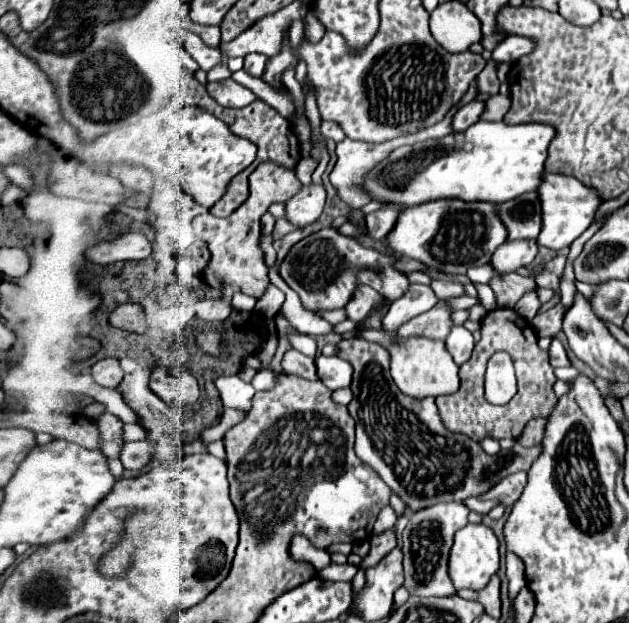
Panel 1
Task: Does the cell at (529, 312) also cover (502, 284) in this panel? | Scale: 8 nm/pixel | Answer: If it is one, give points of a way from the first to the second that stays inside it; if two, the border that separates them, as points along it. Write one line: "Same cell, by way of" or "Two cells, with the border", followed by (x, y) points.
Two cells, with the border (514, 309), (515, 305), (519, 302), (519, 299), (521, 299), (521, 297), (527, 291), (536, 288)

